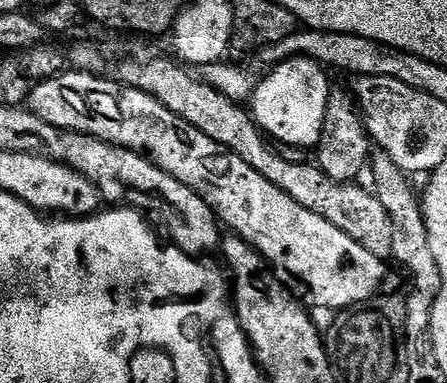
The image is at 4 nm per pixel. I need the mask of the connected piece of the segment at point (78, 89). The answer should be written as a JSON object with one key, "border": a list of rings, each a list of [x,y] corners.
{"border":[[[67,71],[37,82],[28,98],[30,112],[58,129],[84,133],[97,141],[107,141],[149,157],[155,165],[202,194],[222,221],[270,237],[270,245],[278,245],[294,265],[302,265],[306,273],[314,273],[334,301],[342,301],[342,265],[391,268],[392,257],[385,248],[382,250],[373,240],[355,236],[344,223],[330,222],[298,205],[292,195],[256,171],[239,150],[206,134],[152,94],[98,75],[94,71]]]}

